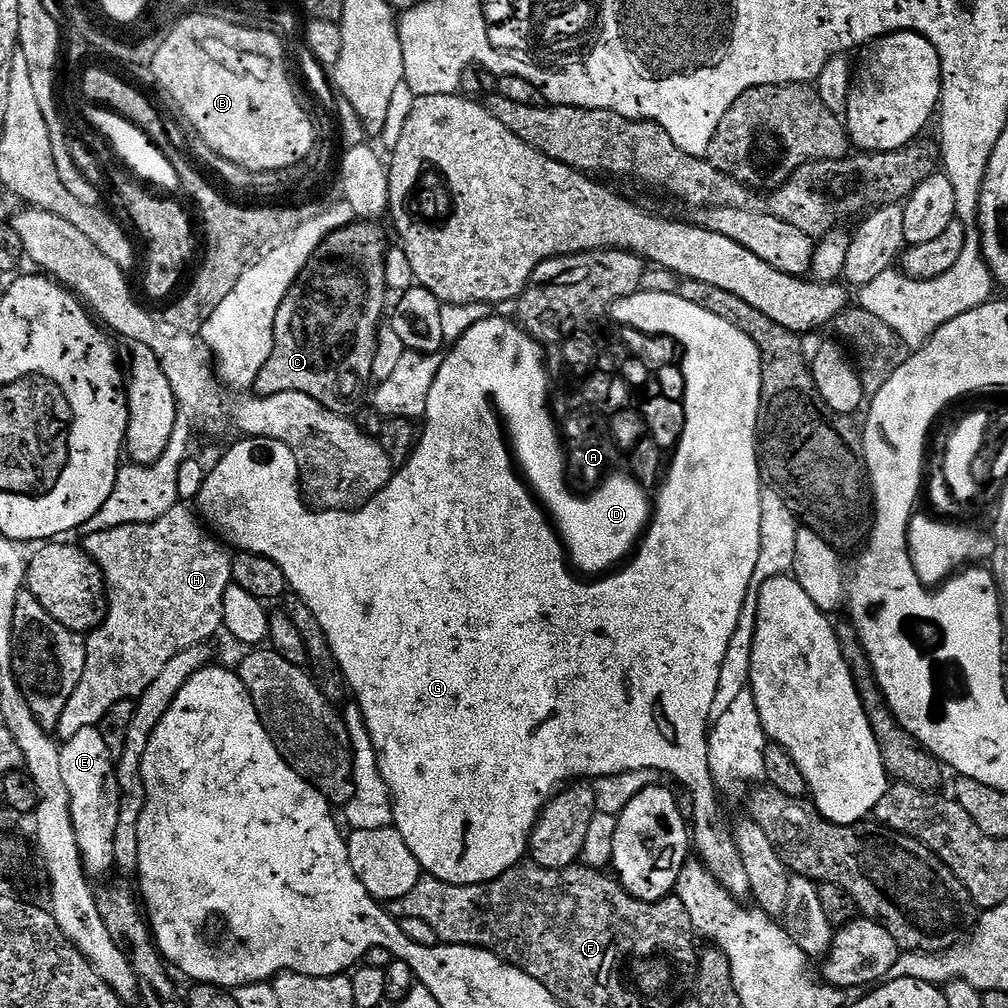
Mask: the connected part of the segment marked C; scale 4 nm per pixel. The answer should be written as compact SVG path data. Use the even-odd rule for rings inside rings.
M357 222L329 231L325 235L322 246L302 270L302 274L296 279L278 310L278 318L274 322L276 345L266 366L262 366L258 374L254 385L255 395L269 396L287 392L310 394L314 402L322 402L322 406L330 410L348 414L353 411L357 403L355 400L364 391L369 391L373 383L372 367L376 340L382 327L380 319L383 316L385 319L390 299L386 282L386 254L390 241L384 237L380 226L376 222Z

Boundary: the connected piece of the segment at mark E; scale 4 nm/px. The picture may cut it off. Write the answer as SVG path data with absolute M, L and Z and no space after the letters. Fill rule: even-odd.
M99 727L83 728L74 738L60 744L62 782L70 794L70 818L78 834L78 850L89 877L104 876L115 869L114 826L120 813L120 787L116 765Z

